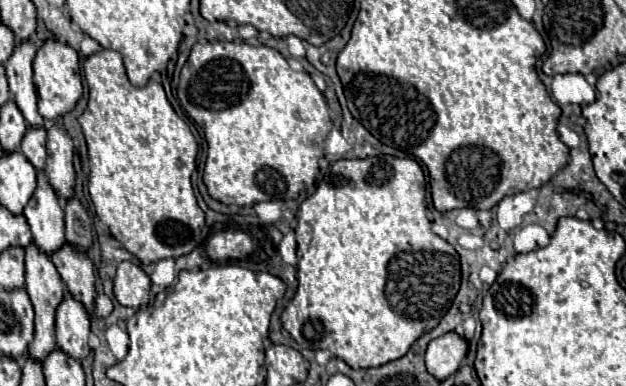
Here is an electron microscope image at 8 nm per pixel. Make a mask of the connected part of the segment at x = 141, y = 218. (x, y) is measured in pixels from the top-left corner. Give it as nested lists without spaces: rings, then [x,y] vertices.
[[[109,48],[95,52],[95,54],[91,54],[91,56],[85,58],[83,70],[85,70],[85,80],[89,84],[89,104],[87,104],[87,110],[79,116],[79,124],[81,124],[85,140],[87,140],[89,168],[91,168],[91,172],[89,172],[89,194],[91,194],[91,200],[93,200],[93,206],[95,207],[97,216],[99,216],[99,220],[105,222],[109,226],[113,238],[119,240],[123,244],[123,248],[129,250],[131,254],[135,254],[143,264],[151,264],[151,262],[157,262],[157,260],[163,260],[163,258],[179,258],[183,254],[189,254],[199,244],[199,234],[201,234],[201,228],[205,224],[205,214],[197,206],[197,198],[195,198],[195,192],[193,192],[193,186],[191,186],[191,172],[196,170],[197,158],[197,140],[193,136],[191,128],[187,126],[187,122],[183,122],[175,114],[175,110],[169,104],[169,100],[167,100],[165,90],[163,90],[161,84],[157,84],[157,82],[151,80],[147,86],[137,88],[137,86],[133,86],[129,82],[119,52],[109,50]]]

